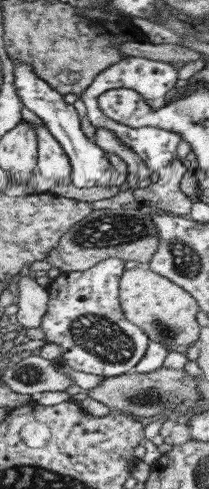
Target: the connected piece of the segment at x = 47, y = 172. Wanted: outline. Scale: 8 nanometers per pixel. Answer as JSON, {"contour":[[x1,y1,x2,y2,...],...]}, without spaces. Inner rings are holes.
{"contour":[[32,124,36,131,37,165,46,179,56,178,61,184,71,182,71,164,68,155,52,134,40,124]]}

